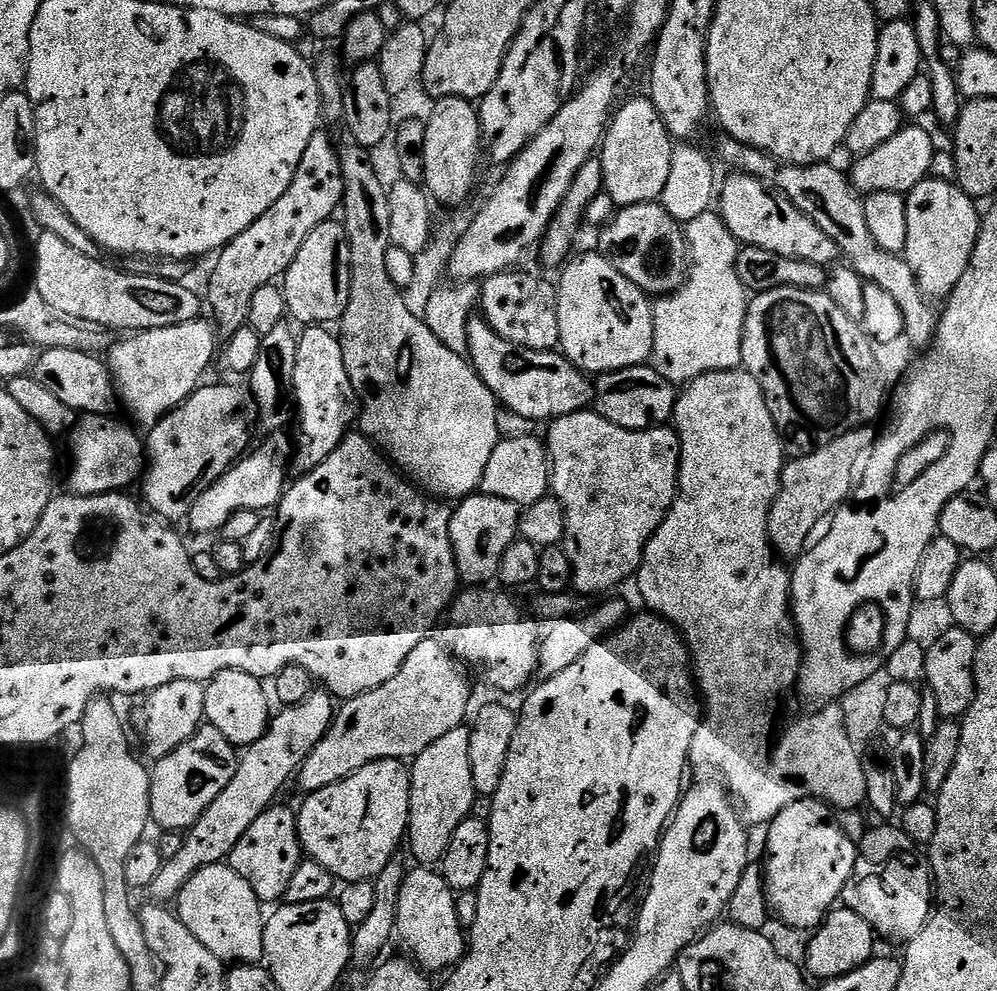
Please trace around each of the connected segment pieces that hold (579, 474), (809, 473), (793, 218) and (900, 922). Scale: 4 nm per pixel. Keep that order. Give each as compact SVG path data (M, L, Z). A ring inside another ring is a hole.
M585 410L560 416L547 425L548 436L546 435L546 447L550 457L550 492L560 501L564 507L564 517L566 518L566 530L562 547L565 554L570 558L572 567L572 588L575 591L585 592L592 596L595 592L608 592L611 588L619 586L623 580L631 581L640 568L640 563L644 557L646 546L650 538L662 526L662 522L668 517L668 511L672 509L672 503L676 501L678 491L678 481L680 478L680 437L676 435L671 427L661 426L659 428L647 428L641 432L626 430L622 426L614 426L606 418L602 418L594 410Z
M868 426L854 428L830 442L830 446L822 446L822 450L814 450L814 454L798 456L785 463L780 473L780 495L768 515L768 539L781 557L799 557L813 539L812 531L851 497L858 465L874 443L874 432L870 429Z
M732 174L729 177L725 184L723 181L718 192L718 213L730 234L741 245L774 250L774 254L782 254L782 258L798 258L825 266L837 263L840 247L830 238L830 234L826 234L826 230L802 214L802 210L798 210L786 194L753 176Z
M901 827L874 828L859 839L855 868L840 900L846 908L870 922L881 939L894 940L900 946L907 945L925 928L934 906L934 881L929 857Z

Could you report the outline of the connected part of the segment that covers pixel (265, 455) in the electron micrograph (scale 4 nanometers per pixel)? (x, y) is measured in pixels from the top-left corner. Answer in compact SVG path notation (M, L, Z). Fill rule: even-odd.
M272 434L261 448L253 447L243 458L236 461L229 468L228 473L218 478L205 490L199 498L194 501L192 508L188 511L186 521L196 532L216 532L223 529L224 524L235 512L250 510L260 512L269 508L275 509L279 505L280 497L286 491L286 479L284 480L284 467L289 467L290 457L294 448L284 437L284 434Z

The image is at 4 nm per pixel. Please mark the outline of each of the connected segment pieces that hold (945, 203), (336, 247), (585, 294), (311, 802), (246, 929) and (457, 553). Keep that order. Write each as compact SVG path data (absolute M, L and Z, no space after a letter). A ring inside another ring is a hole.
M926 179L914 190L907 193L906 199L906 246L903 250L903 257L907 260L910 270L914 270L914 278L918 278L918 286L922 294L927 296L929 301L947 301L948 295L962 282L962 274L966 274L966 266L972 257L972 251L976 245L976 239L980 233L981 213L976 213L977 201L967 196L955 183L947 180Z
M333 218L318 226L314 234L302 242L298 258L294 258L282 277L282 287L287 315L291 319L293 316L300 326L332 326L343 320L350 298L350 242L339 219Z
M607 255L580 256L563 265L558 298L559 351L585 374L639 368L652 359L655 318L653 301L612 265Z
M375 760L334 786L307 793L296 818L300 847L307 859L322 862L340 882L375 881L382 866L401 851L400 843L408 835L411 781L405 761Z
M227 863L198 870L180 891L174 908L186 930L190 930L190 934L218 959L232 966L259 965L264 960L265 909L254 890L250 890L250 882Z
M473 494L465 496L457 503L452 512L452 521L450 522L450 538L452 539L452 549L454 550L454 558L456 559L456 568L460 572L460 579L468 586L484 586L487 580L495 581L500 575L500 563L502 562L502 554L506 554L506 550L518 538L520 530L520 514L521 505L503 500L502 498L494 498L483 494Z

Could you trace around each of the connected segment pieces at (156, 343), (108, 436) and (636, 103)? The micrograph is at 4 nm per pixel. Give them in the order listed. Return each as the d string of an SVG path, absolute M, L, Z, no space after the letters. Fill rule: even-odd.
M207 319L128 334L117 339L107 352L106 363L112 374L115 395L137 425L158 423L201 387L204 371L218 356L218 329L211 319Z
M84 414L71 425L72 469L67 488L71 495L101 496L103 492L128 490L135 480L137 483L146 467L146 444L128 424L115 420L112 414Z
M651 99L632 100L629 104L623 104L615 109L598 149L604 192L613 199L617 209L659 201L662 190L666 190L674 147L672 135L666 130Z

